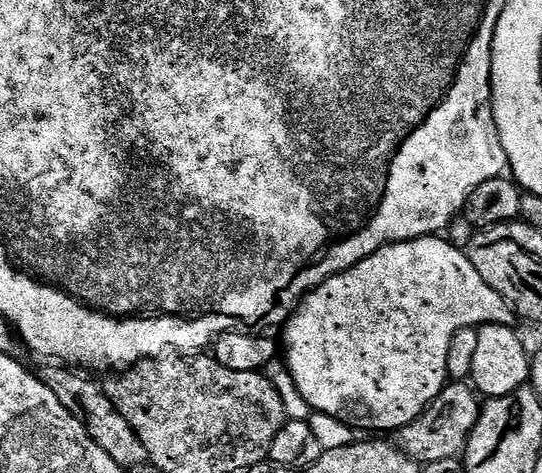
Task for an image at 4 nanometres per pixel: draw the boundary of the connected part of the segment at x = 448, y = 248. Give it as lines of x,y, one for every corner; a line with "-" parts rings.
423,237
420,239
405,239
403,243
390,243
380,248
372,257
364,257
356,265
352,265
347,271
333,275
314,288
313,291
303,295
298,306
294,308
289,319
284,324
282,339
286,342
286,356
284,362
292,375
292,381
296,383
296,389
300,391
304,401
308,401
311,412
327,415
338,423
347,423
350,427
359,427
362,433
396,433
408,421
416,421
422,410
431,403
442,388
448,382
446,370
448,369
448,349
452,345
452,337
460,333
465,327
479,328
487,323
504,323
507,325
515,322
516,316
509,305
476,273
472,261
466,256
465,250
453,247
446,237

